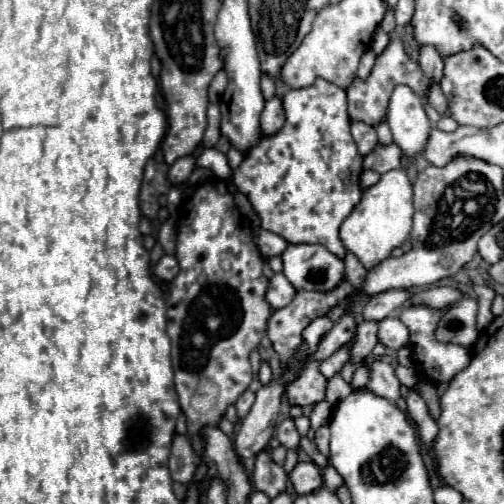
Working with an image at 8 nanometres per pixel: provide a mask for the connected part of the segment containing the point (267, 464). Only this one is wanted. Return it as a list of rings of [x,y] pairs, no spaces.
[[[261,450],[255,458],[255,470],[251,482],[257,490],[265,492],[269,498],[275,498],[279,492],[287,488],[287,474],[281,464],[271,460],[269,450]]]

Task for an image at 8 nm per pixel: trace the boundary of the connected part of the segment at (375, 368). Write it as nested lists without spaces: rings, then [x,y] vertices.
[[[377,358],[367,364],[367,370],[369,370],[367,388],[387,398],[389,402],[397,402],[397,398],[401,396],[401,382],[395,376],[395,368],[389,362]]]

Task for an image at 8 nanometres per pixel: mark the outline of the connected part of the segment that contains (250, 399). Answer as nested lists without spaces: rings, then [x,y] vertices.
[[[245,390],[245,392],[237,398],[235,406],[237,406],[237,420],[239,420],[239,422],[249,414],[253,402],[255,402],[255,394],[253,394],[251,390]]]

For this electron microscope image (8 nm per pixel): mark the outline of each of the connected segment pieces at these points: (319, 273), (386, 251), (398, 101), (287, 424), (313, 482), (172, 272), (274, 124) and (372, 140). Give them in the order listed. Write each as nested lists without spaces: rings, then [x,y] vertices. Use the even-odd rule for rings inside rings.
[[[289,244],[281,254],[283,274],[297,290],[333,290],[343,280],[343,260],[319,244]]]
[[[397,168],[383,174],[375,186],[363,192],[359,206],[355,206],[355,210],[345,218],[339,234],[347,252],[355,254],[357,260],[367,270],[373,270],[379,262],[391,256],[393,248],[401,246],[409,238],[411,224],[413,224],[411,182],[409,182],[407,172],[403,168]]]
[[[405,84],[393,88],[387,106],[387,122],[393,132],[393,142],[407,154],[415,158],[427,142],[431,122],[423,110],[421,98]]]
[[[285,418],[285,420],[283,420],[279,426],[277,426],[275,436],[277,436],[277,440],[279,440],[279,442],[281,442],[285,448],[297,448],[299,438],[301,438],[291,418]]]
[[[299,462],[289,474],[289,480],[297,494],[309,494],[323,484],[321,472],[313,462]]]
[[[163,254],[153,268],[153,274],[165,282],[171,282],[177,276],[177,272],[179,272],[179,264],[177,264],[177,258],[171,254]]]
[[[273,96],[271,100],[265,102],[265,108],[261,112],[261,130],[263,134],[275,134],[285,122],[285,112],[283,112],[283,104],[281,98]]]
[[[353,120],[351,122],[351,134],[353,134],[353,140],[357,142],[357,148],[363,156],[367,156],[375,144],[377,144],[377,134],[375,134],[375,128],[365,124],[365,122],[359,122],[359,120]]]

